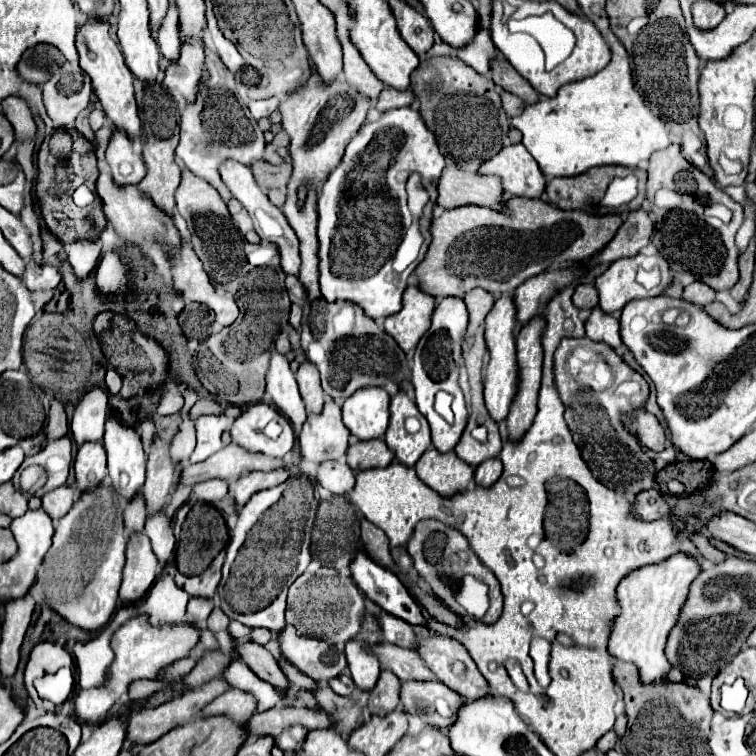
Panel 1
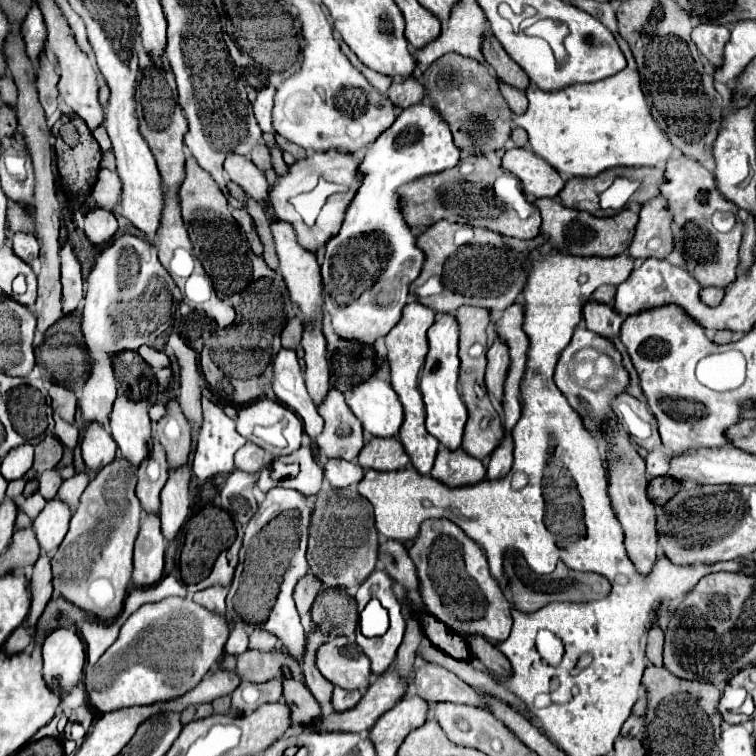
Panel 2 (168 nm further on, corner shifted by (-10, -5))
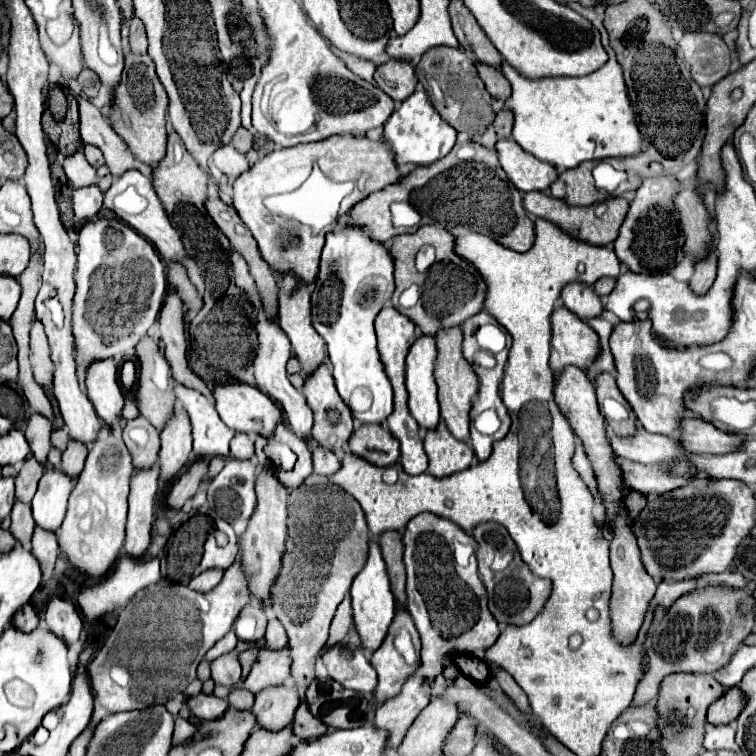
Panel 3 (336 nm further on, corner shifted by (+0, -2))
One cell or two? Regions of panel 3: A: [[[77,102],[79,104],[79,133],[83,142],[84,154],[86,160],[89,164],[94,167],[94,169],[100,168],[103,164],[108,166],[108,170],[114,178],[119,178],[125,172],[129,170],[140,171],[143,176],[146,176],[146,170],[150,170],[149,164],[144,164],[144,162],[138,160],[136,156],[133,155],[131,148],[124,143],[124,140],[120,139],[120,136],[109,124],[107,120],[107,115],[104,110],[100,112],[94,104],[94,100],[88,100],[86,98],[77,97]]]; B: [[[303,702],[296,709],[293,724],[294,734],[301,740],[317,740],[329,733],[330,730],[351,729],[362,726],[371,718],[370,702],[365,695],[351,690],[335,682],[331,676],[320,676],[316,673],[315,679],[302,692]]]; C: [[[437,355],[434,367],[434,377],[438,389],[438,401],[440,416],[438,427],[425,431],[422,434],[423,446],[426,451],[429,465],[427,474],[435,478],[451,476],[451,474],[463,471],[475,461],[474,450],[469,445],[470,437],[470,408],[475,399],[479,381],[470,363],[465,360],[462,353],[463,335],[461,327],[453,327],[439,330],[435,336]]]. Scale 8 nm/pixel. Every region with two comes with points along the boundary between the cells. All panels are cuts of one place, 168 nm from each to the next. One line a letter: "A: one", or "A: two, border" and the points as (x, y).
A: two, border (83, 145), (95, 145), (100, 150), (105, 163)
B: two, border (304, 700), (307, 709), (330, 729)
C: two, border (440, 419), (457, 439), (467, 442)

